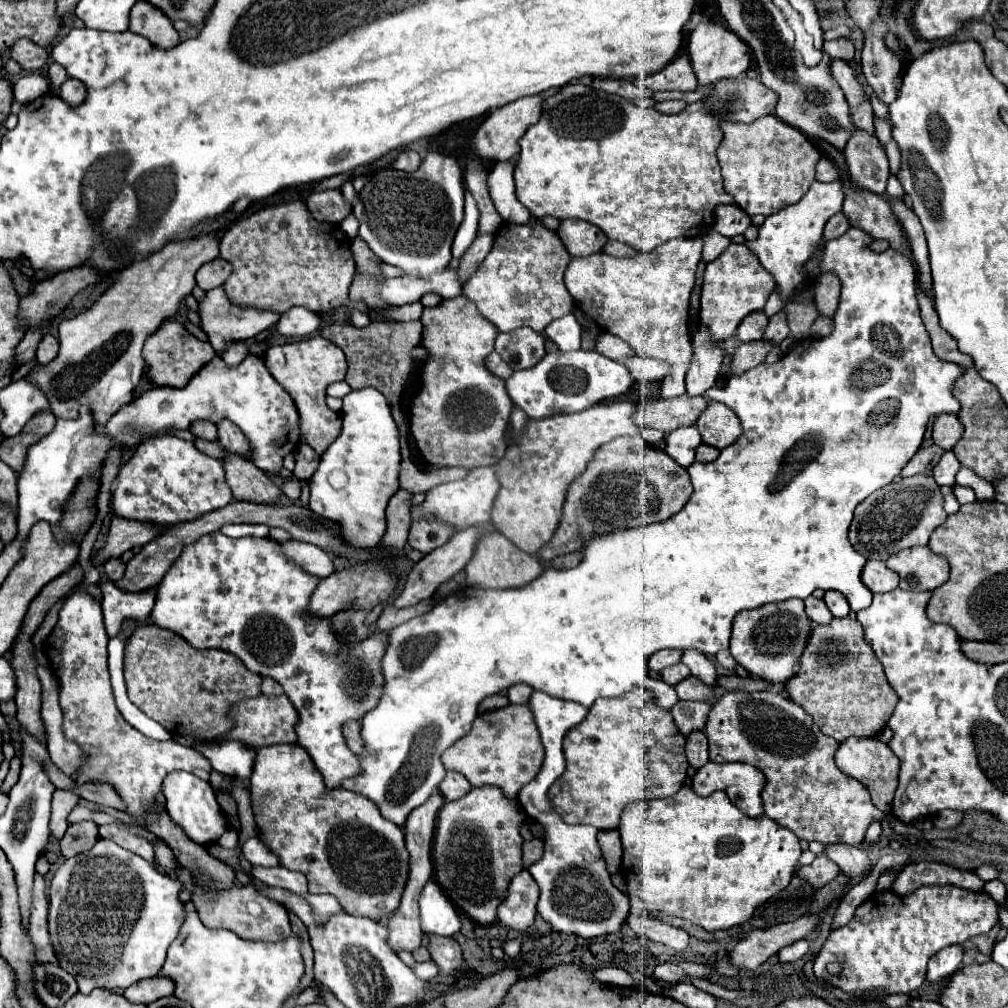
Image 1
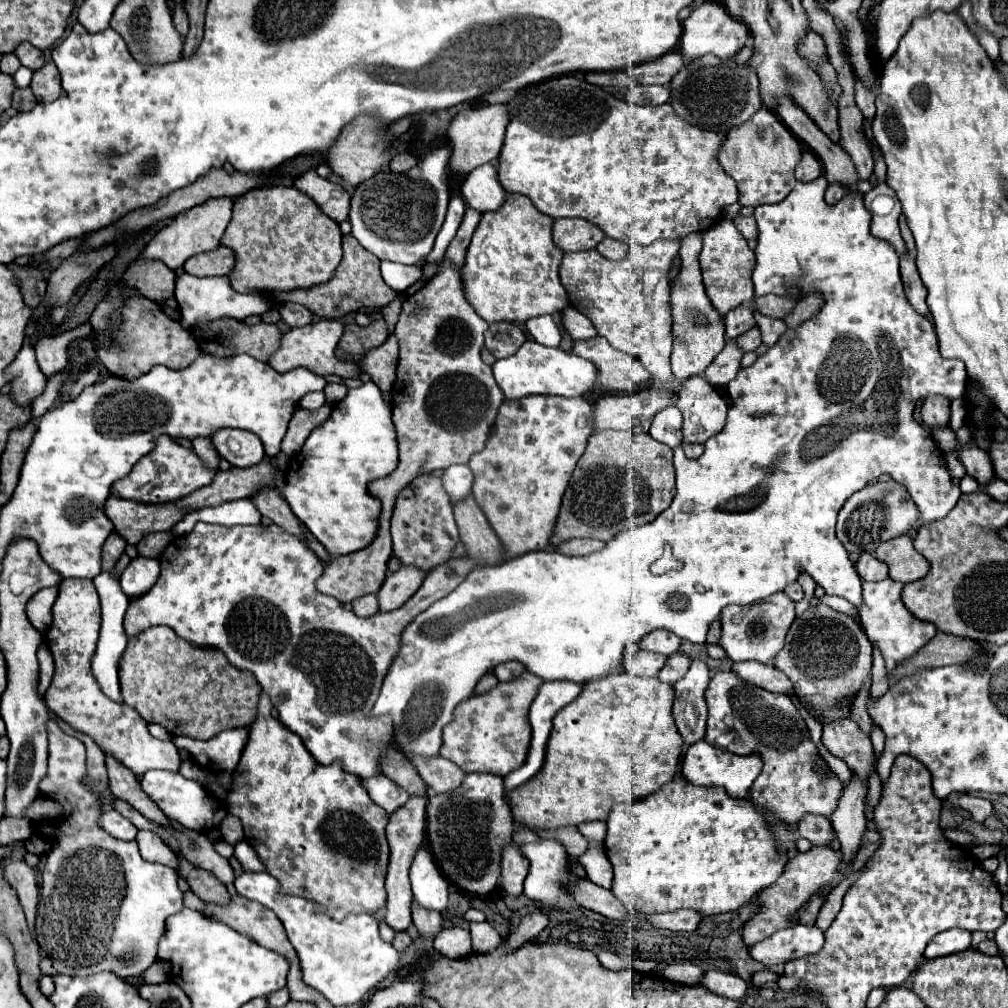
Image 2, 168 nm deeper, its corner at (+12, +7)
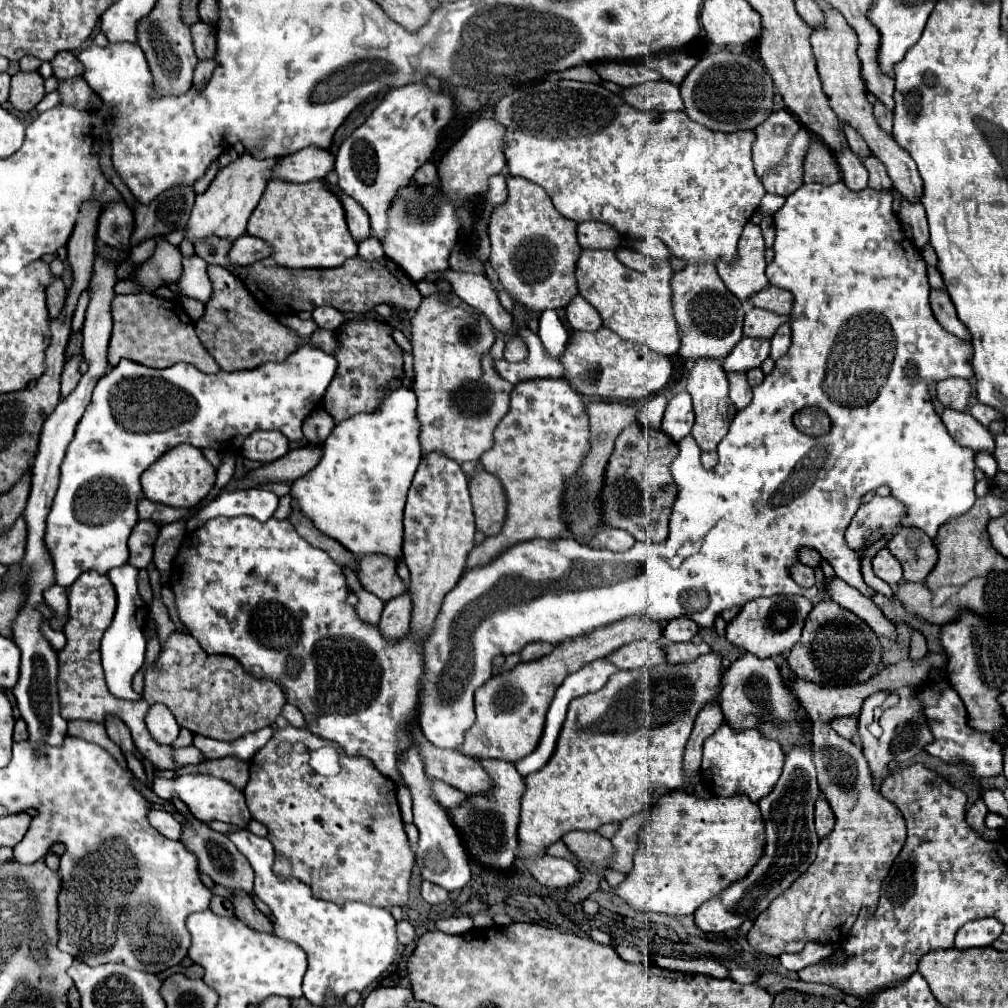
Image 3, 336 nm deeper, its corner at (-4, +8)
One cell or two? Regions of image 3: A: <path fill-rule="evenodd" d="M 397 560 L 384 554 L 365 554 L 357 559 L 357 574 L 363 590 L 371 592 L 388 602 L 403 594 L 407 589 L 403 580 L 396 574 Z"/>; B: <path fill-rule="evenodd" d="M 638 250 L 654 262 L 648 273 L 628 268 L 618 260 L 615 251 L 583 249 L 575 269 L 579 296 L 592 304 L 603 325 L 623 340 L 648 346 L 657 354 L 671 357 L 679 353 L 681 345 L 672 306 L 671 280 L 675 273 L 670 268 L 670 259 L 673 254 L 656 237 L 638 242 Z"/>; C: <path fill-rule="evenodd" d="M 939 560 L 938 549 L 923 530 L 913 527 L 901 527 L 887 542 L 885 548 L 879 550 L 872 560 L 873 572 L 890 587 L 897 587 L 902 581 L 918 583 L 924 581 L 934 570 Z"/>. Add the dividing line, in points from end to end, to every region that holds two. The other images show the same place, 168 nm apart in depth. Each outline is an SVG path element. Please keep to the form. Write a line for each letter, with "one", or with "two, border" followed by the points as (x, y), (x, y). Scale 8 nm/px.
A: one
B: one
C: two, border (885, 548), (899, 563), (903, 580)

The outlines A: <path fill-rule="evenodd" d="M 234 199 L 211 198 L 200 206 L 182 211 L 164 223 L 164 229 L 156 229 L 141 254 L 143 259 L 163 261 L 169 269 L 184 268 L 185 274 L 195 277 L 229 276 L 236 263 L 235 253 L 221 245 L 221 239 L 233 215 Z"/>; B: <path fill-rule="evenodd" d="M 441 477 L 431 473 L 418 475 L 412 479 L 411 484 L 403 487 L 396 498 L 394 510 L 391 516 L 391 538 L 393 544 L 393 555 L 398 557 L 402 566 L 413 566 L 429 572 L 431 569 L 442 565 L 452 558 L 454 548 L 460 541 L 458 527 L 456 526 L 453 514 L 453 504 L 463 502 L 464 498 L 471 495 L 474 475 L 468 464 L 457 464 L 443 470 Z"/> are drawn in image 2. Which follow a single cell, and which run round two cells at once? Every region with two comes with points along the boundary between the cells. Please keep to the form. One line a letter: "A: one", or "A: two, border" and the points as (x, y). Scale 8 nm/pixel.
A: two, border (220, 244), (205, 252), (194, 254), (183, 266)
B: two, border (441, 477), (440, 482), (452, 504)

